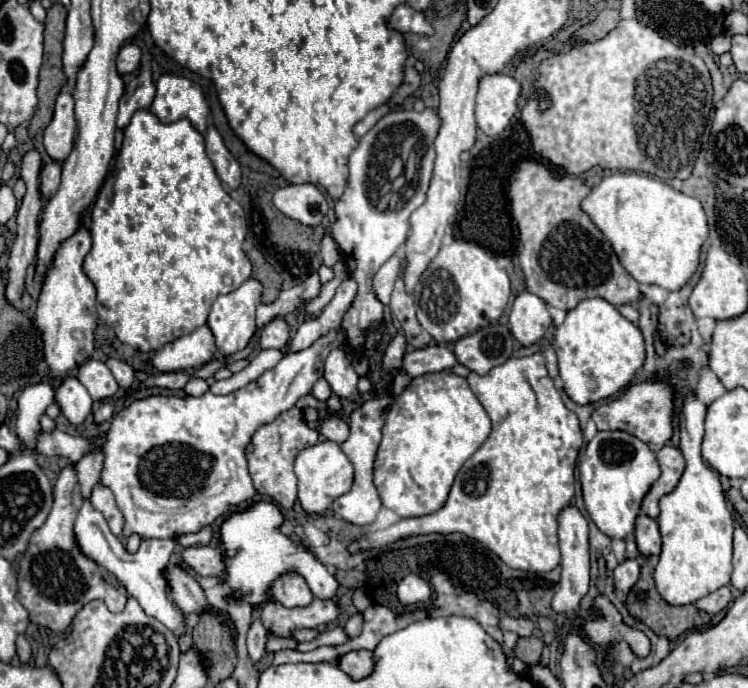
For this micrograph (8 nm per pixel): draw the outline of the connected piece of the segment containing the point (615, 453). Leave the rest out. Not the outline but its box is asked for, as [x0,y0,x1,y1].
[580,431,660,539]

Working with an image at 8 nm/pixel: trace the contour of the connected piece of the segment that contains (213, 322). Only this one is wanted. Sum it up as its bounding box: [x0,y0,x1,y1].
[208,277,262,355]

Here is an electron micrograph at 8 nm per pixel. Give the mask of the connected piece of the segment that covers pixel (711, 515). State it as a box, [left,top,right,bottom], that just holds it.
[654,395,732,605]

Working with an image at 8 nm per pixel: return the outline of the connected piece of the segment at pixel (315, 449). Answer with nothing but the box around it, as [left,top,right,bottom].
[294,441,354,513]

